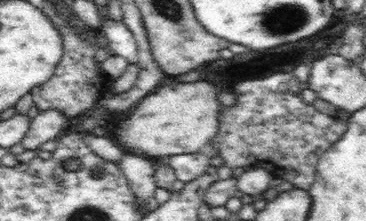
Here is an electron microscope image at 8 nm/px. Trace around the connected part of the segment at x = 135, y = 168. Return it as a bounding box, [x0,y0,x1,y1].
[119,152,157,201]

